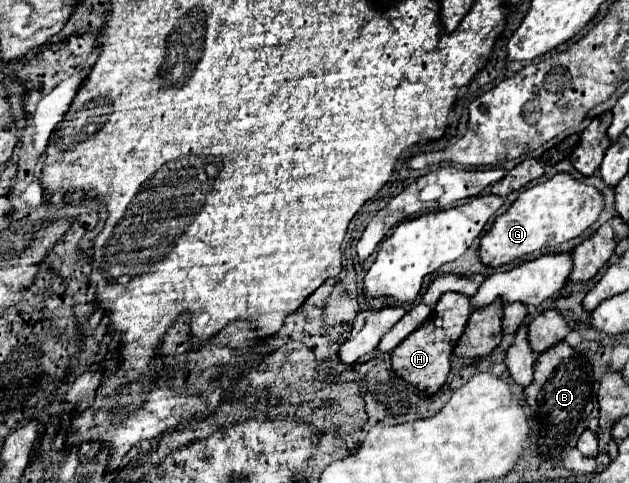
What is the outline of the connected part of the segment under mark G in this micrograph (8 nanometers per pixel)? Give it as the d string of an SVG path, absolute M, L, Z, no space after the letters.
M555 174L551 180L521 192L511 208L495 218L491 230L481 238L479 260L485 266L503 266L539 250L551 250L581 236L599 218L601 210L603 196L593 186L569 174Z

